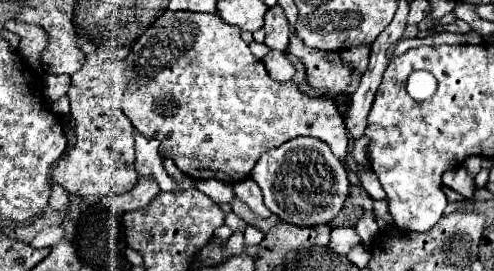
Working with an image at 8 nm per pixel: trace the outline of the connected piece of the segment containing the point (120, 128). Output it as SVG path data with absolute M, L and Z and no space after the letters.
M100 45L96 47L94 53L86 57L82 69L72 75L68 99L70 99L70 115L76 121L76 145L52 169L52 181L62 185L68 193L80 197L88 195L112 197L130 191L138 181L138 173L134 173L134 127L130 125L130 119L122 113L122 97L128 85L124 71L126 71L126 61L114 55L114 47Z

